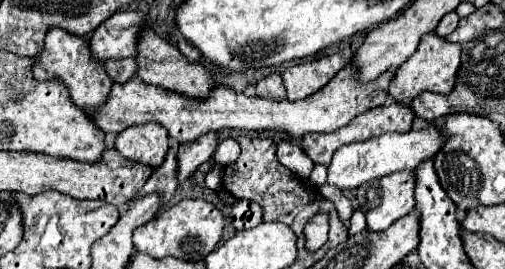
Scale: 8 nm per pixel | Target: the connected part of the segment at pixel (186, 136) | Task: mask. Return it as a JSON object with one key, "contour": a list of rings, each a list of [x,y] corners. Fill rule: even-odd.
{"contour":[[[347,66],[335,74],[335,78],[321,88],[319,92],[311,94],[305,100],[289,102],[289,100],[265,100],[265,98],[251,98],[245,94],[237,94],[231,88],[217,86],[209,100],[189,102],[187,98],[179,96],[177,92],[163,90],[159,86],[145,84],[139,76],[133,76],[125,84],[113,82],[107,102],[97,110],[85,110],[85,114],[99,126],[103,132],[119,134],[129,126],[143,124],[143,122],[157,122],[167,128],[169,136],[179,144],[197,140],[199,134],[205,132],[219,132],[219,130],[283,130],[295,138],[301,138],[309,132],[331,132],[345,124],[349,124],[357,114],[383,106],[387,102],[387,88],[393,80],[393,72],[383,72],[373,82],[359,82],[357,68]]]}

